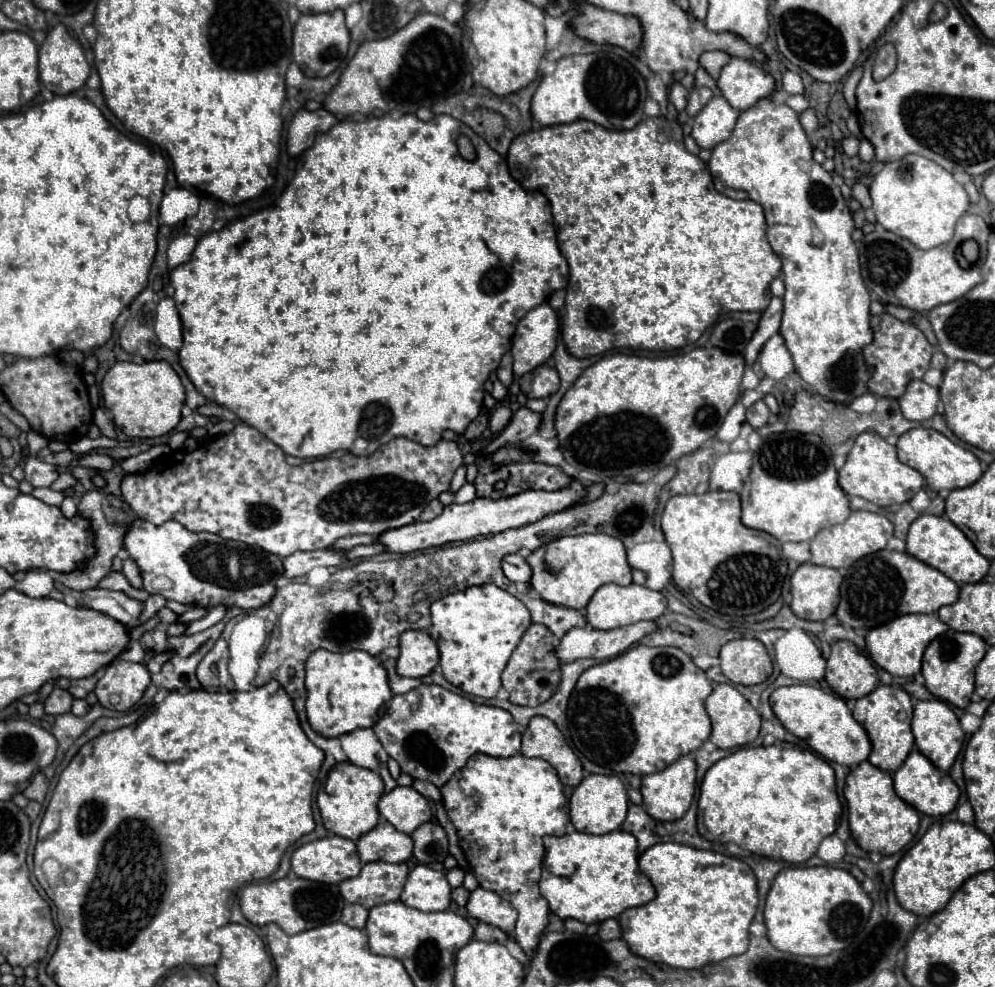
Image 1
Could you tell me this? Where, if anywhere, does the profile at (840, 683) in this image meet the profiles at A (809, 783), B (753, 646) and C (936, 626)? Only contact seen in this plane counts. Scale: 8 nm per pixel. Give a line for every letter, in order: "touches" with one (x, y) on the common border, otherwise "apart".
A: apart
B: apart
C: touches (869, 656)

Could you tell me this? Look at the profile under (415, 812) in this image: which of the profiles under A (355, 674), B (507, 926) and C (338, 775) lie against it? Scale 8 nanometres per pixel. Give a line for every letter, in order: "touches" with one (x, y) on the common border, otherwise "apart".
A: apart
B: apart
C: touches (378, 802)

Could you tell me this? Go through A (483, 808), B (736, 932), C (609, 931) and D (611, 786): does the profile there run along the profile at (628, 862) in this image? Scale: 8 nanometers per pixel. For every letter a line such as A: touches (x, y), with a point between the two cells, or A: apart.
A: touches (541, 868)
B: touches (652, 885)
C: touches (607, 919)
D: touches (595, 833)

